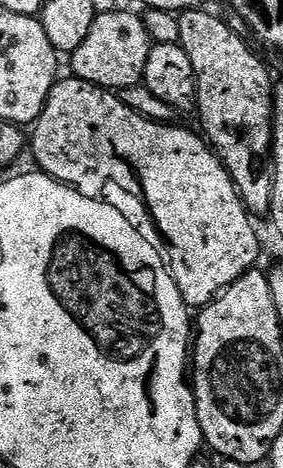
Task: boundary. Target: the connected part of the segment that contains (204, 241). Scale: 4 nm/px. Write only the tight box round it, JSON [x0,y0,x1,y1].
[29,77,259,309]

